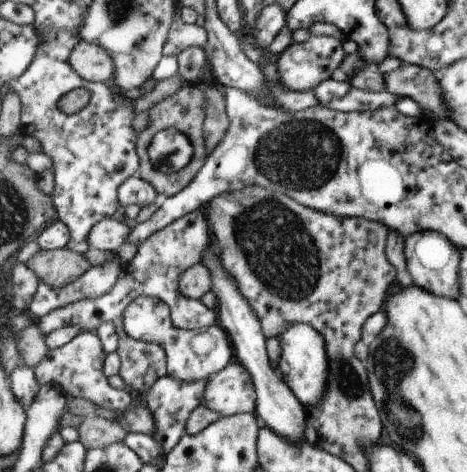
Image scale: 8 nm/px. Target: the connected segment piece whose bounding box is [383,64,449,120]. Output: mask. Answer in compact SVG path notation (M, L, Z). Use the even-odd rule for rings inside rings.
M405 64L397 70L385 70L383 80L385 92L391 92L393 96L413 98L427 114L435 116L437 120L449 120L447 106L443 104L439 84L433 78L431 70Z

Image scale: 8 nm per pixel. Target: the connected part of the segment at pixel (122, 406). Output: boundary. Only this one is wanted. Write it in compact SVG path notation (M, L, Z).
M79 332L69 344L61 348L49 350L45 358L33 368L35 380L39 386L55 386L61 390L63 396L71 396L75 400L89 400L97 408L107 412L123 412L127 410L131 398L125 390L115 390L103 378L103 352L101 352L101 338L95 332Z

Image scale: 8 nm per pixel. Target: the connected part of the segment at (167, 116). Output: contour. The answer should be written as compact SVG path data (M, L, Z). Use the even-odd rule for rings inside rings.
M183 84L173 96L153 104L147 112L147 118L149 118L149 124L147 128L137 134L137 140L135 140L135 150L137 150L137 156L139 156L139 170L137 170L137 176L143 178L145 182L149 182L157 194L163 194L165 198L171 198L175 194L179 194L193 178L195 174L199 172L199 168L203 166L205 158L207 158L207 146L205 146L205 136L203 136L203 130L201 130L201 122L205 118L205 98L203 98L203 90L197 86L197 84ZM161 130L177 130L181 134L185 134L191 142L191 148L193 148L193 156L189 160L189 164L179 170L179 172L171 172L171 174L165 174L161 170L157 170L151 160L149 160L149 154L147 154L147 148L149 148L149 142L151 138L161 132Z

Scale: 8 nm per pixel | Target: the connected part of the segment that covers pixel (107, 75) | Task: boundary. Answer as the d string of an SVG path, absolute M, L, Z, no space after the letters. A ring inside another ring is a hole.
M79 42L69 52L69 64L87 82L103 84L113 78L113 60L99 44Z

